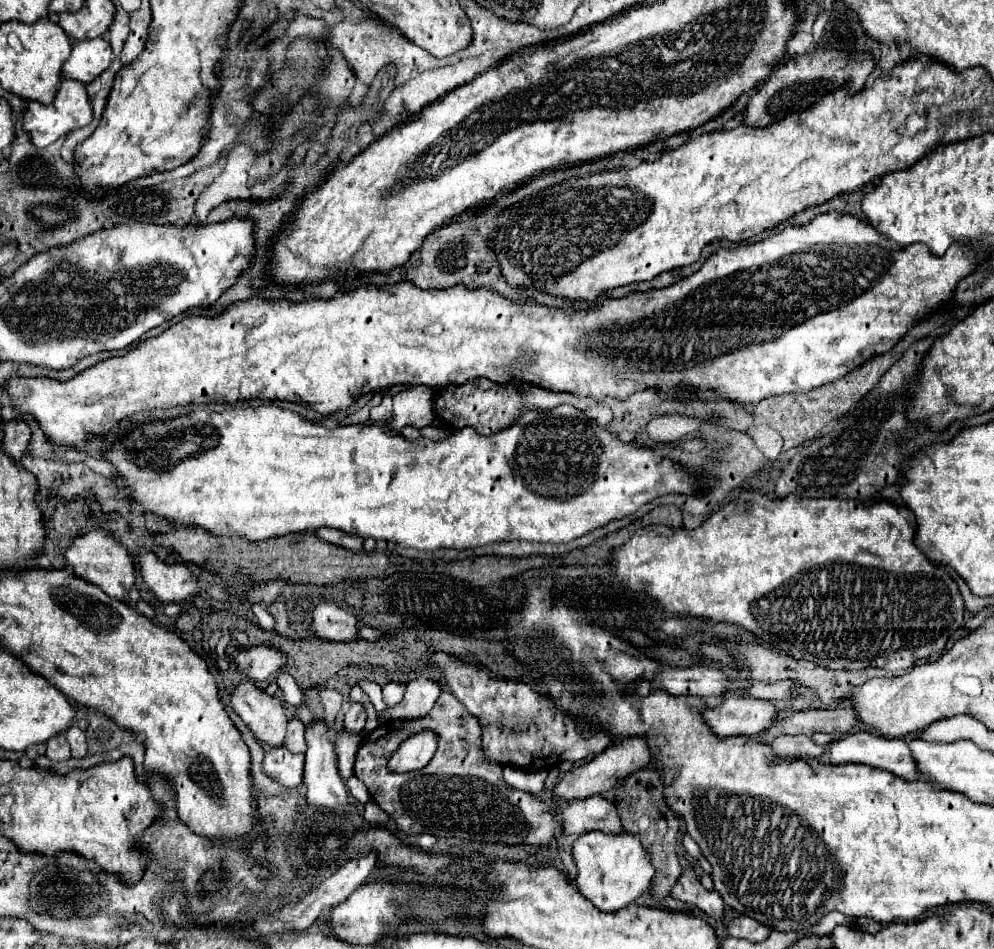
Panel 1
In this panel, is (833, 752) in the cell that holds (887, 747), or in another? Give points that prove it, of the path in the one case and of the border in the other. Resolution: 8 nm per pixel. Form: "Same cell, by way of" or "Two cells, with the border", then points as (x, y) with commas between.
Same cell, by way of (860, 750)

